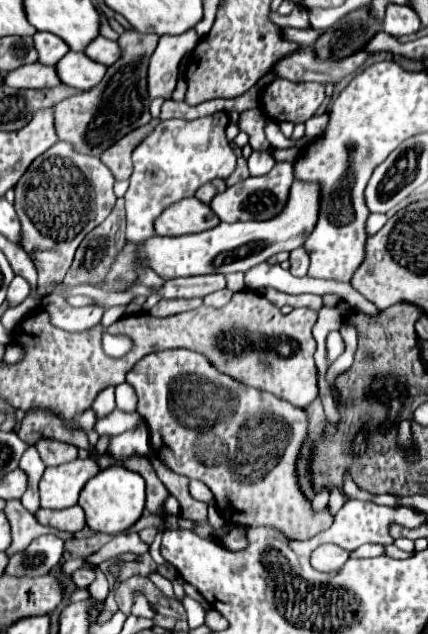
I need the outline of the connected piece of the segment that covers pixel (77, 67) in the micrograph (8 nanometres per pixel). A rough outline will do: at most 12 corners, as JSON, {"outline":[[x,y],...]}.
{"outline":[[70,51],[56,63],[64,85],[86,91],[106,67]]}

